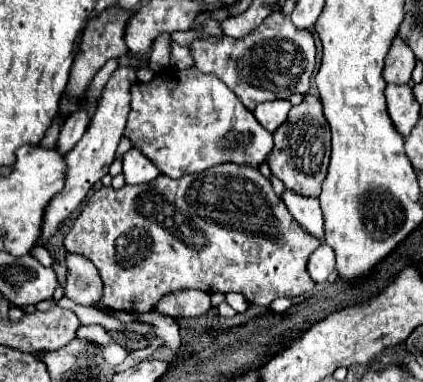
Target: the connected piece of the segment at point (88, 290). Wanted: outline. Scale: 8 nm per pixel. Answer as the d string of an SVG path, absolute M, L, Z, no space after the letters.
M67 253L67 281L65 281L65 297L79 305L93 305L99 301L103 293L103 281L95 269L95 265L81 255Z

